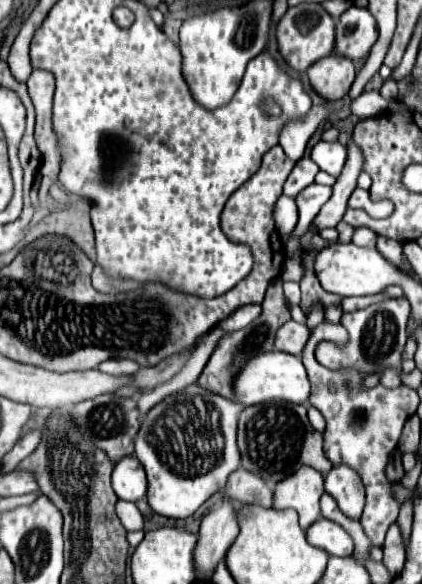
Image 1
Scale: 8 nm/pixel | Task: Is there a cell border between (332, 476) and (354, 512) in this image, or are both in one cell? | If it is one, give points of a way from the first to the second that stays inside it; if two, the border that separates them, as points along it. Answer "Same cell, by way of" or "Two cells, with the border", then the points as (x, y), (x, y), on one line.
Same cell, by way of (347, 505)

